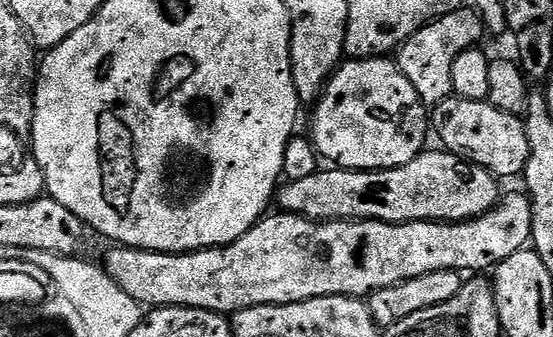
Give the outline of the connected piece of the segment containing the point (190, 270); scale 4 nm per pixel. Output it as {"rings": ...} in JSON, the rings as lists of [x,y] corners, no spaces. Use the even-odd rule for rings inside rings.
{"rings":[[[523,192],[501,196],[489,213],[468,222],[419,221],[387,225],[381,221],[318,222],[299,215],[272,216],[265,216],[245,237],[222,249],[202,249],[198,253],[150,253],[145,249],[113,248],[106,272],[141,307],[177,305],[233,315],[246,307],[298,303],[315,297],[364,299],[380,289],[438,271],[492,271],[502,259],[510,259],[510,255],[525,248],[532,239],[532,205]]]}

